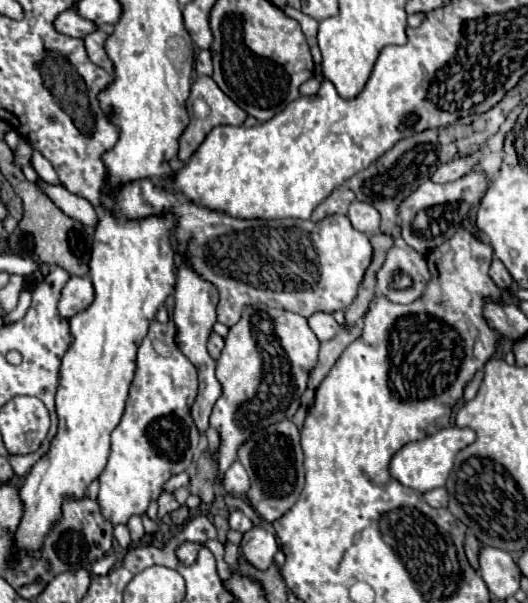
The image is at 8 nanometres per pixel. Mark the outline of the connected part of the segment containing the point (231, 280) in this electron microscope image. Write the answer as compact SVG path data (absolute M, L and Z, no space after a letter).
M137 180L121 188L113 198L113 212L117 218L137 220L151 214L173 212L177 216L177 226L173 230L173 238L177 242L177 252L187 254L193 268L209 282L219 288L219 308L217 320L225 326L233 326L243 308L249 304L265 304L269 308L283 308L289 312L297 312L301 316L311 316L313 312L335 312L345 310L353 298L357 296L357 288L361 278L371 262L371 244L369 236L357 232L351 226L347 216L327 216L321 222L311 220L245 220L233 218L229 214L215 214L209 208L195 204L181 204L177 198L157 180Z

